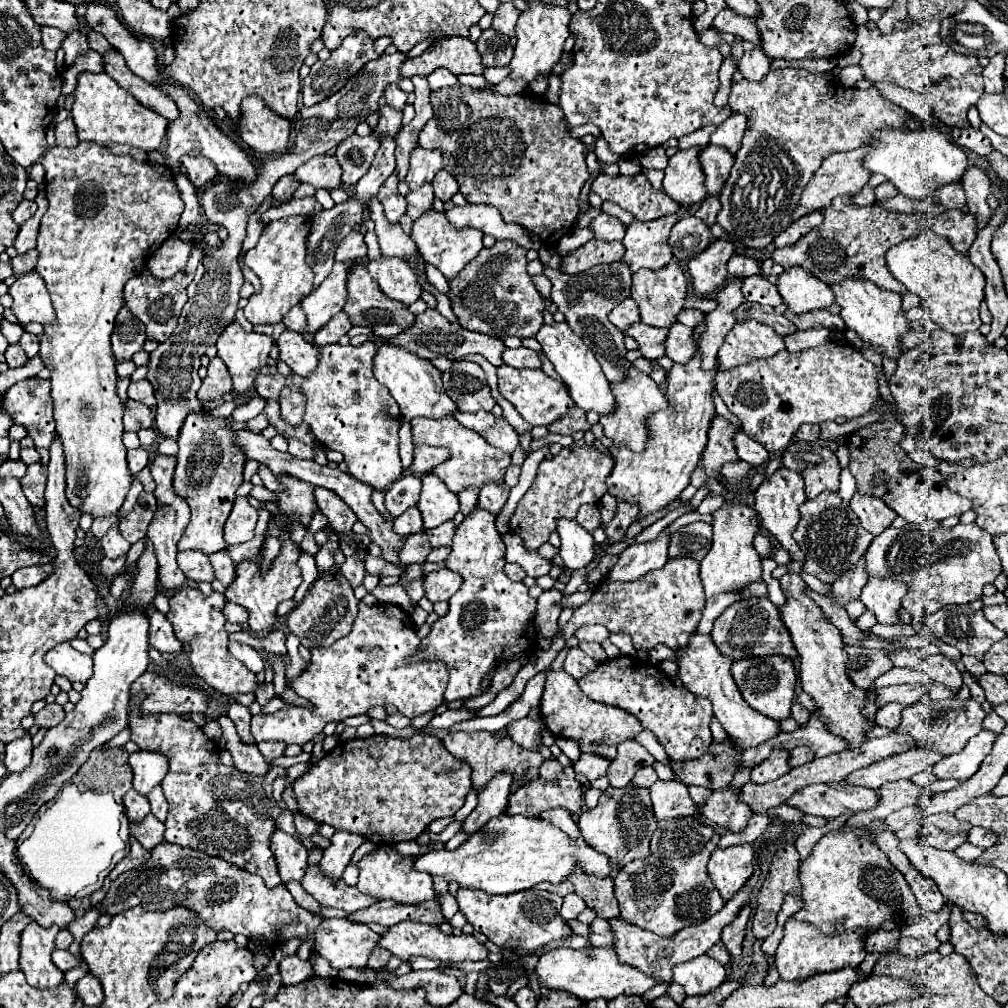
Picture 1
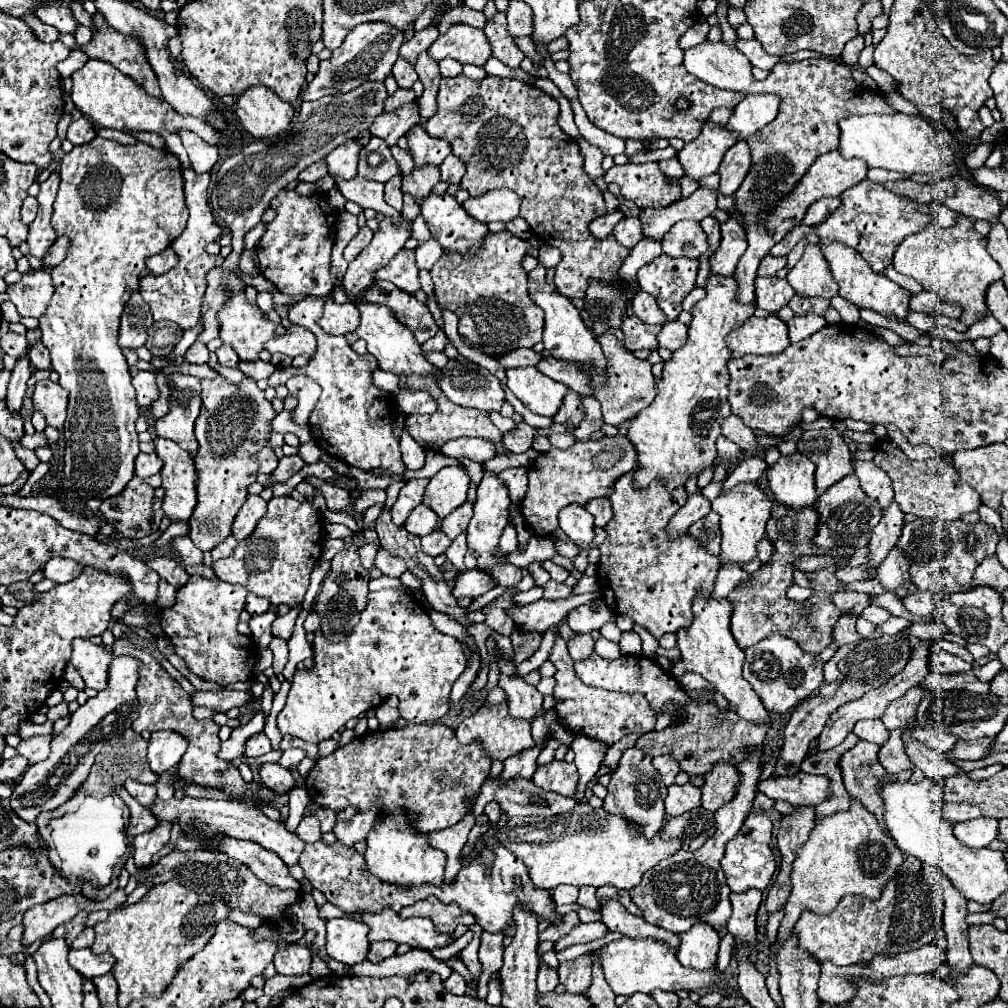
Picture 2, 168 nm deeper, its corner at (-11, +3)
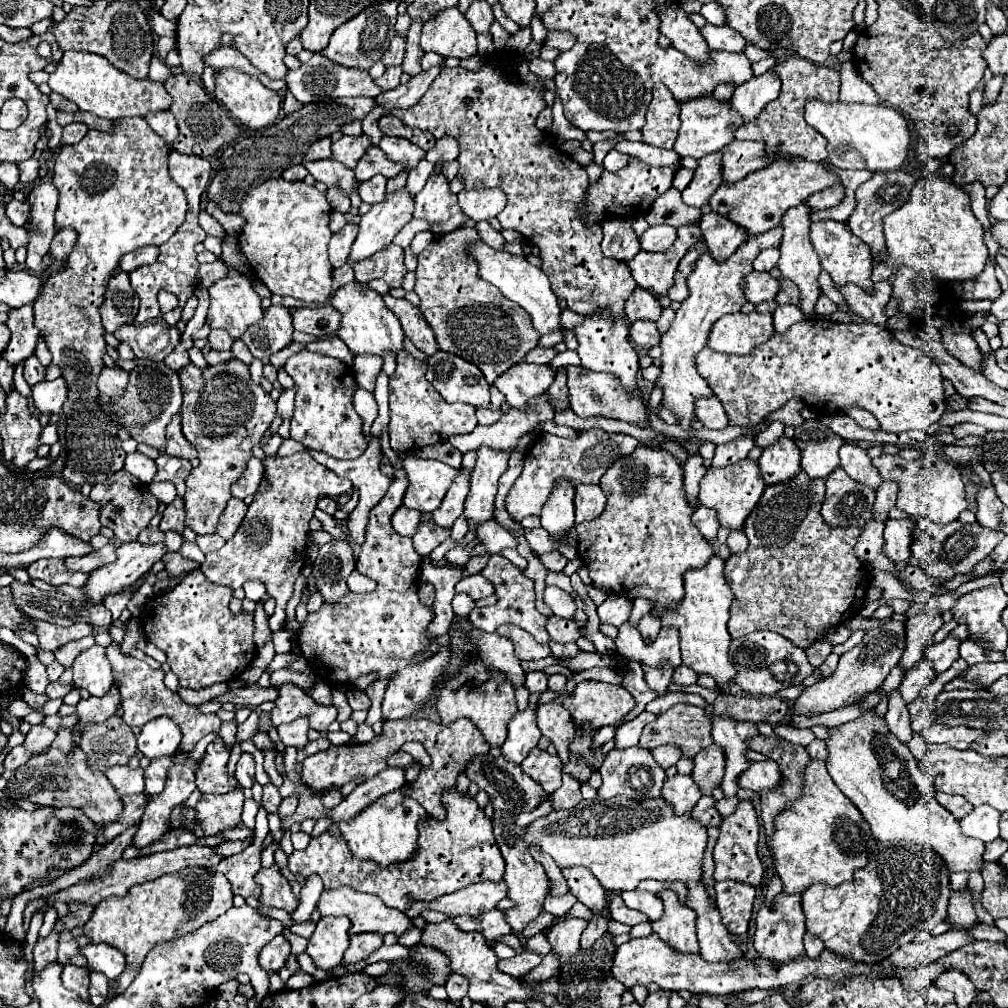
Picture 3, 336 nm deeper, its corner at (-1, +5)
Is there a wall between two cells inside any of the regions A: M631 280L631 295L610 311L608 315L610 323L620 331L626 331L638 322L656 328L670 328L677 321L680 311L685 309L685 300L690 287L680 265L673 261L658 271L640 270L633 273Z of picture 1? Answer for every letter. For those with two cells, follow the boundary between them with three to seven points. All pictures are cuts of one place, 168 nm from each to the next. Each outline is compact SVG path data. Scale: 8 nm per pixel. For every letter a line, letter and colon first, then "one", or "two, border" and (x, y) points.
A: two, border (630, 296), (638, 308), (640, 321)

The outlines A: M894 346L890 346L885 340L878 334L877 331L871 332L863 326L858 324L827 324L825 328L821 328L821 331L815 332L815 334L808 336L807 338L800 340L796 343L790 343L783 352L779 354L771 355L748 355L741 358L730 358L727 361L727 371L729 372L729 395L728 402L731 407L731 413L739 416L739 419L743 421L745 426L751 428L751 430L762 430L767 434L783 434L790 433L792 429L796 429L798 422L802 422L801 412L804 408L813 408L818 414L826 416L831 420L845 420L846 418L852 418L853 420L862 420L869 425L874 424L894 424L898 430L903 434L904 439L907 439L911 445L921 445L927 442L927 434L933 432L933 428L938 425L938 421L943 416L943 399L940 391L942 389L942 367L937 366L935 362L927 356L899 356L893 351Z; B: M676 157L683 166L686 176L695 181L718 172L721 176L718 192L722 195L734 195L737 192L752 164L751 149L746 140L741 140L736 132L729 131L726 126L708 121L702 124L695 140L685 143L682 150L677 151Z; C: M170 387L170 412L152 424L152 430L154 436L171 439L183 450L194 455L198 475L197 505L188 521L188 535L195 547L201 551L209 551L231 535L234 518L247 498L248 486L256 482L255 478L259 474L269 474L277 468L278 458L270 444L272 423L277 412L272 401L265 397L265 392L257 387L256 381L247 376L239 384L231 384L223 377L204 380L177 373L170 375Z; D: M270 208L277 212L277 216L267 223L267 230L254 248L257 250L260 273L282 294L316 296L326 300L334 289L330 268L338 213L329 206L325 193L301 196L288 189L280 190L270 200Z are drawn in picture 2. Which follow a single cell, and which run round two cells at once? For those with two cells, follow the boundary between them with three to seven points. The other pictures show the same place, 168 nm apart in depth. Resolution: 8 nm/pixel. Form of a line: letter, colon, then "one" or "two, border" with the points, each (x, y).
A: one
B: two, border (739, 139), (722, 155), (718, 171)
C: two, border (201, 379), (200, 408), (193, 424), (198, 449), (193, 454)
D: one

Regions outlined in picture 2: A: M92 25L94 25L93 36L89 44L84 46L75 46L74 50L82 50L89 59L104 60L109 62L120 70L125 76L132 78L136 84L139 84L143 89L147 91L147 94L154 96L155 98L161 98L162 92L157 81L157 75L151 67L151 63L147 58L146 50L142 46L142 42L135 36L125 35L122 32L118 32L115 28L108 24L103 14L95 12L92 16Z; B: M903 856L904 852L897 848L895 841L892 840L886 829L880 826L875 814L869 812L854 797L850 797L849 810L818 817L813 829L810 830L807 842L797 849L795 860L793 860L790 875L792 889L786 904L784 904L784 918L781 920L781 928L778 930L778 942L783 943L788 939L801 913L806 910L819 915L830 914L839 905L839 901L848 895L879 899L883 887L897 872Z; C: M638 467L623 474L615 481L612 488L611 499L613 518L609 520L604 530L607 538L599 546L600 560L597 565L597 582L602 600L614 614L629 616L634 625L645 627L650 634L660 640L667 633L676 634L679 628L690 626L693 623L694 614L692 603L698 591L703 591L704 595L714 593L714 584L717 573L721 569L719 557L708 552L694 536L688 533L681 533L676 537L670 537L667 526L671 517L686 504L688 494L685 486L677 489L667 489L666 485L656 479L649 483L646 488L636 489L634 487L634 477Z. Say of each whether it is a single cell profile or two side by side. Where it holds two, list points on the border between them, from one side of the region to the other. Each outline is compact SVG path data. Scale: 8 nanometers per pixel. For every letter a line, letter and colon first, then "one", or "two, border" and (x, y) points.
A: one
B: one
C: one

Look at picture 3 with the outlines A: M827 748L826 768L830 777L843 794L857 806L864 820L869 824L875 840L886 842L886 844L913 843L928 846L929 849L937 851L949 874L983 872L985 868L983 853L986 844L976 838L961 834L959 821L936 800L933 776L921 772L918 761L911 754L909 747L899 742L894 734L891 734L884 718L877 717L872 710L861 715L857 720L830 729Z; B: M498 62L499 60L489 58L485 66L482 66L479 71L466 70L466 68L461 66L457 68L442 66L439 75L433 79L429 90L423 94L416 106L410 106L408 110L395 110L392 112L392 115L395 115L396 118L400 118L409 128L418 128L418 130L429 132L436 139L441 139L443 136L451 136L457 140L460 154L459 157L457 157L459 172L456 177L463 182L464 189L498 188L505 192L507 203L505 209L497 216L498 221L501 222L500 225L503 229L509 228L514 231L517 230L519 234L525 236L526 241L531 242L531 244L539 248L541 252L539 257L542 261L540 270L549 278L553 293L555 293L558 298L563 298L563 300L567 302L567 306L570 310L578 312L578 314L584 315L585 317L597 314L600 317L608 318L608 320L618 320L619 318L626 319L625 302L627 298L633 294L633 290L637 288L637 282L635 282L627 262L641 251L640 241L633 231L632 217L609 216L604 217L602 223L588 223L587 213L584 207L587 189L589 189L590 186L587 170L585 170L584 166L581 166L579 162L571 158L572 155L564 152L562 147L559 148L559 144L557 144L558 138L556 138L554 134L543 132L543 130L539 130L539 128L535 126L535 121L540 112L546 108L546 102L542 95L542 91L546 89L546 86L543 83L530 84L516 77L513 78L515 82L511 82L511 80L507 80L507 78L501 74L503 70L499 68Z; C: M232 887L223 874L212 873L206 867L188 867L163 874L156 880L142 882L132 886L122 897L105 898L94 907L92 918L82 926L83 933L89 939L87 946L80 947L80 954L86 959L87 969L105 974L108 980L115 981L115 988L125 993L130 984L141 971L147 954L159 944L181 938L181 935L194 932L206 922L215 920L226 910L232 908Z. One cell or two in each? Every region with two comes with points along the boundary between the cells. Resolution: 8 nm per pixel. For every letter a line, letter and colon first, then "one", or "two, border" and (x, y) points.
A: one
B: two, border (600, 223), (602, 231), (600, 249), (606, 255), (626, 262)
C: two, border (90, 943), (108, 943), (113, 945), (124, 956), (124, 968), (115, 980)

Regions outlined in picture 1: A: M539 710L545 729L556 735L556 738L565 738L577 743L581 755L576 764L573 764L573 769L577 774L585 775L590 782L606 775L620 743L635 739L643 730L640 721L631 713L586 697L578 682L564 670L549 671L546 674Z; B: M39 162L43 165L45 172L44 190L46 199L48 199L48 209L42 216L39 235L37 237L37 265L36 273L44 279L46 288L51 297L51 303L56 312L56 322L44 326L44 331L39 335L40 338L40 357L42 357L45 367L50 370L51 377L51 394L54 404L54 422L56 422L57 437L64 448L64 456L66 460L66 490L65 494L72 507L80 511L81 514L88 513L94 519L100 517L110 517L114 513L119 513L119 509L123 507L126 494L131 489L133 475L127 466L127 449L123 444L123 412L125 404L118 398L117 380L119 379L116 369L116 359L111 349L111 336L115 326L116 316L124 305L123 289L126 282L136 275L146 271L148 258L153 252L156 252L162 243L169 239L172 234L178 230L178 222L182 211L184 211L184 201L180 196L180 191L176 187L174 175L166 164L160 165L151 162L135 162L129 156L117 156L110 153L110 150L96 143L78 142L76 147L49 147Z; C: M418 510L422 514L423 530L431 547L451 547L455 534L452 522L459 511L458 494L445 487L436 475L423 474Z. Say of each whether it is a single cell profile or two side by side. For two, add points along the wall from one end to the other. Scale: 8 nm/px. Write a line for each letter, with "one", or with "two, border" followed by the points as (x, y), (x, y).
A: two, border (581, 753), (588, 752), (611, 759)
B: one
C: two, border (451, 521), (447, 520), (424, 531)

